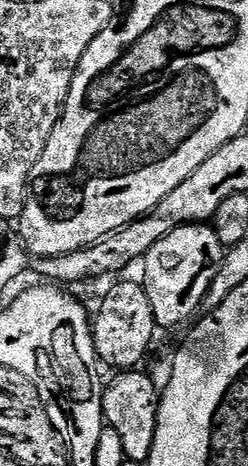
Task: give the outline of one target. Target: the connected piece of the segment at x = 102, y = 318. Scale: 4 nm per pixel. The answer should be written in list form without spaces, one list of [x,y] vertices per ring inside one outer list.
[[[124,280],[116,284],[100,300],[100,309],[91,321],[92,341],[99,363],[109,364],[112,370],[136,370],[141,367],[144,355],[152,344],[152,335],[158,332],[150,298],[146,298],[143,283]]]

